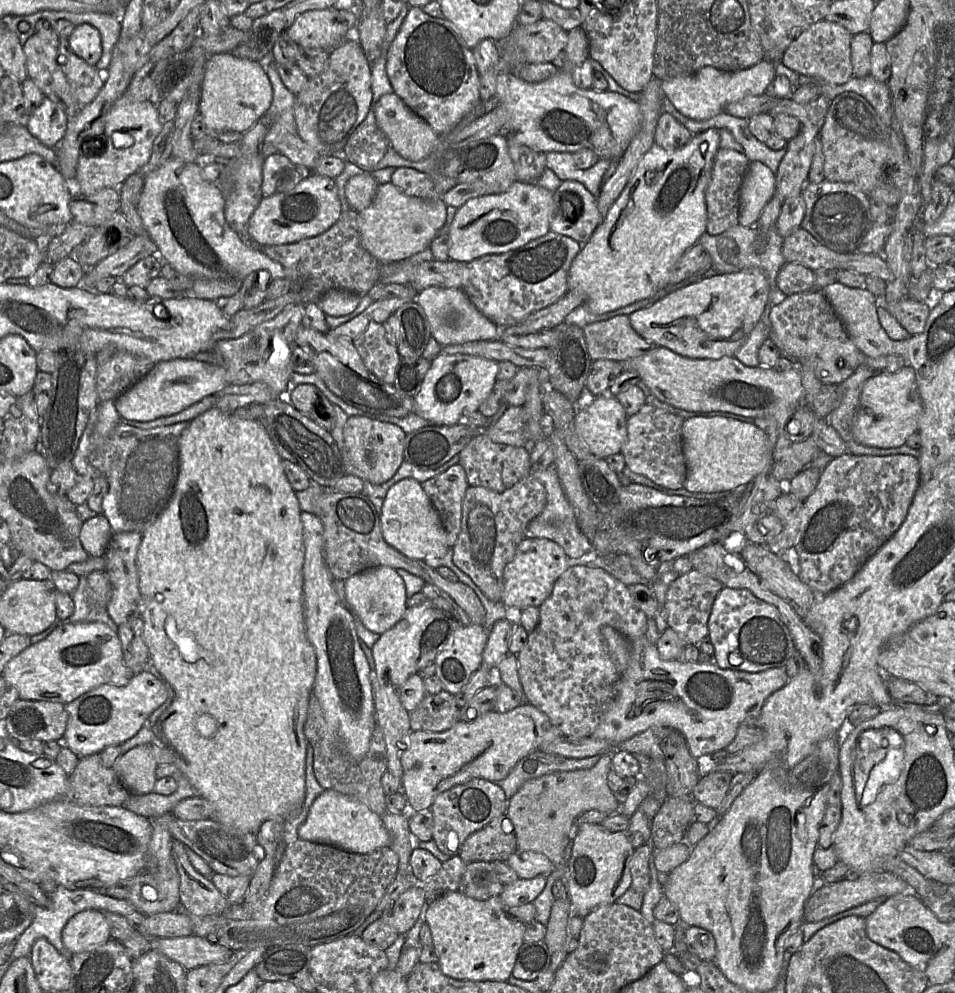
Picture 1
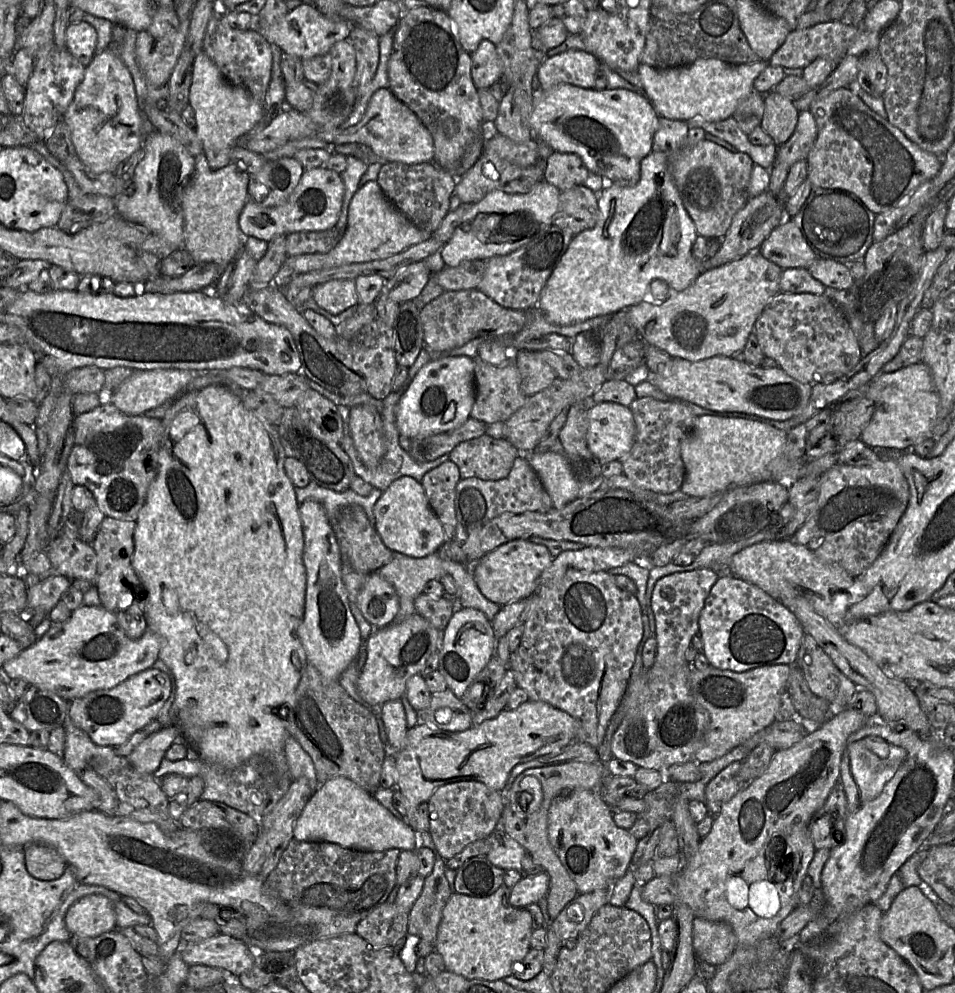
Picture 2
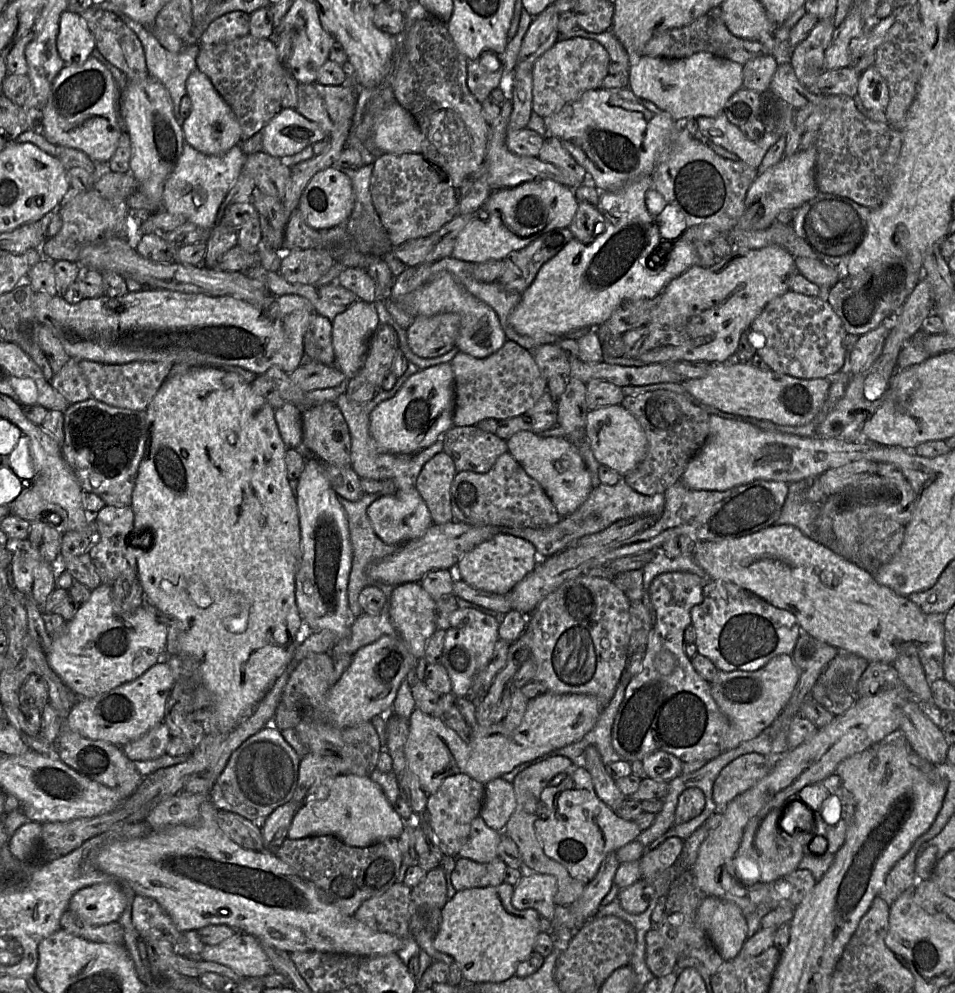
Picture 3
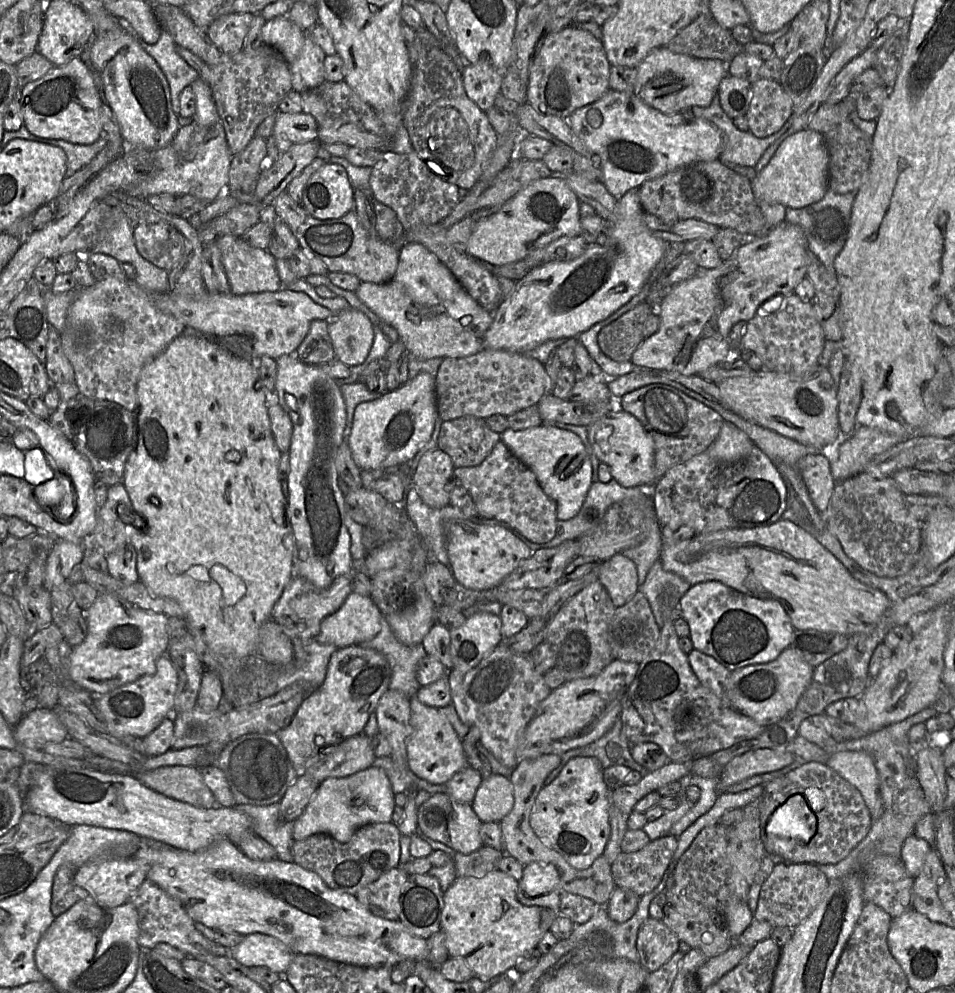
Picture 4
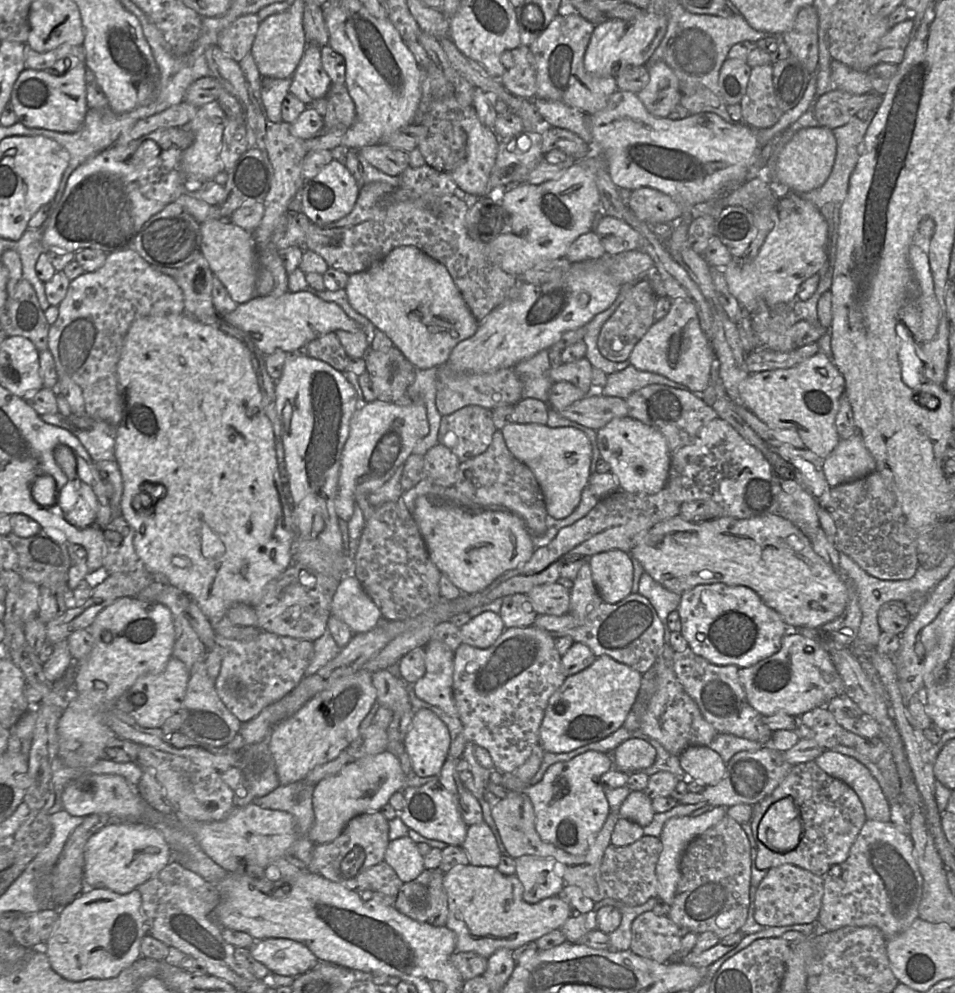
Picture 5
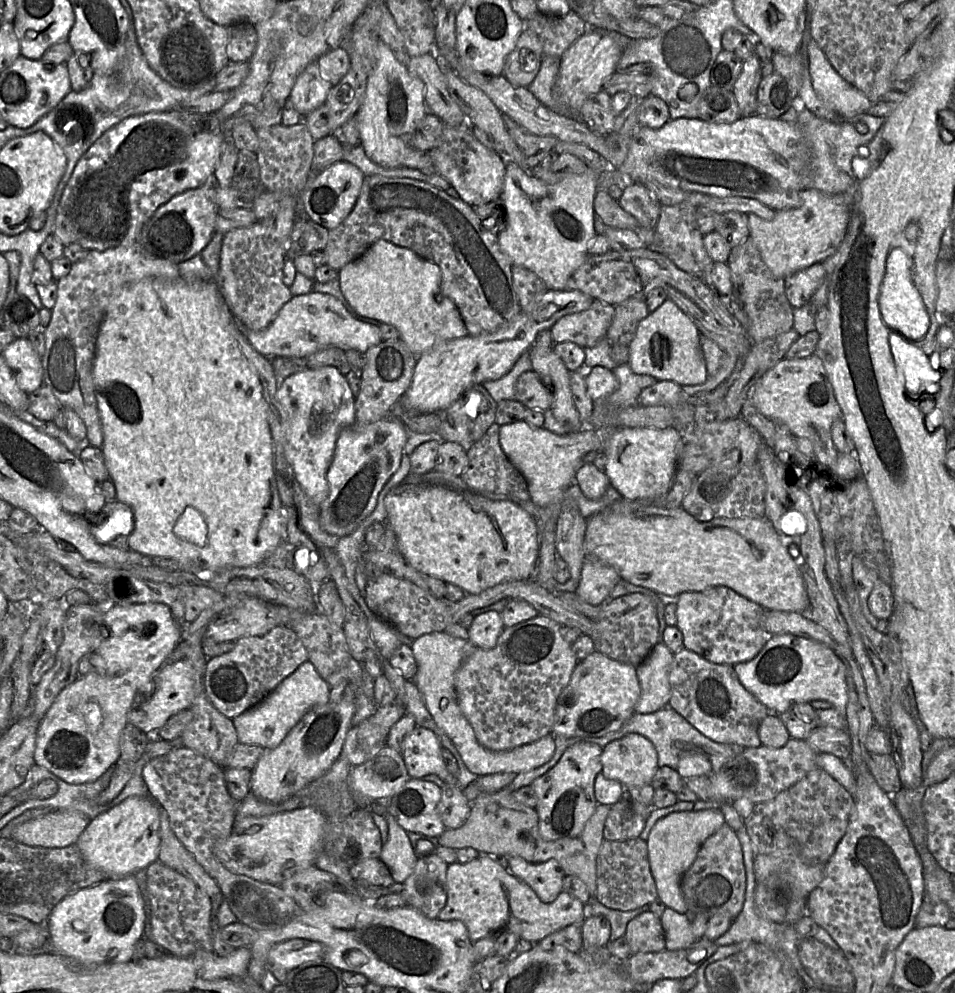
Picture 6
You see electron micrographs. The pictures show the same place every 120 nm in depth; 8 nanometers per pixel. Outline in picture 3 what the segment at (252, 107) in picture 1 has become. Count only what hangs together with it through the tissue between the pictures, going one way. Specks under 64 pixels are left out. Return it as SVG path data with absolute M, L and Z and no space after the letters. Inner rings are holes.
M198 68L188 77L186 94L192 103L191 113L182 125L186 143L207 155L222 155L241 143L241 127L233 111Z

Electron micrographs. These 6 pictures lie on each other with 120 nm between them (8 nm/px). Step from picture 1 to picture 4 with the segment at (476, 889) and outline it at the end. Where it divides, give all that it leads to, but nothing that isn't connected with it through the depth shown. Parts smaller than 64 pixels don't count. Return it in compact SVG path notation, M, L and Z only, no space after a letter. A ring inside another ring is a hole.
M483 846L471 854L456 853L453 856L457 877L484 877L488 872L499 868L503 858L501 851Z

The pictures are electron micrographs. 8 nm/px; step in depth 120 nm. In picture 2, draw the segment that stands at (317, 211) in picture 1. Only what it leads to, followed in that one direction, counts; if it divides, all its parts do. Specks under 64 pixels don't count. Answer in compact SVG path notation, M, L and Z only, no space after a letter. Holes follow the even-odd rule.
M325 167L305 170L285 203L265 207L249 200L239 216L239 226L248 237L271 241L278 235L300 231L324 231L336 227L342 211L344 182L340 173Z

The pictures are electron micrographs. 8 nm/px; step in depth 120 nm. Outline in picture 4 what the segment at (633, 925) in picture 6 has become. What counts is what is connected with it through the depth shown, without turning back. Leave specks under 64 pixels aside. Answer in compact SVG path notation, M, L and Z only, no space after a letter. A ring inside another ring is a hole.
M647 918L636 942L640 964L649 972L663 966L680 948L680 940L661 919Z

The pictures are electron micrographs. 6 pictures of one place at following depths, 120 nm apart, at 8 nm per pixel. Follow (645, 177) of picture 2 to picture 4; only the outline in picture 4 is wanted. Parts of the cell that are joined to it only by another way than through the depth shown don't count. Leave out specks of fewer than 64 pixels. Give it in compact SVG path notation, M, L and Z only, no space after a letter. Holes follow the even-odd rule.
M638 188L631 189L618 199L612 219L608 222L610 227L604 245L590 244L576 259L552 261L537 266L515 282L512 293L493 313L492 325L484 336L485 349L525 353L549 340L578 337L641 292L649 281L652 271L663 258L667 243L654 236L644 224L644 211L640 204Z

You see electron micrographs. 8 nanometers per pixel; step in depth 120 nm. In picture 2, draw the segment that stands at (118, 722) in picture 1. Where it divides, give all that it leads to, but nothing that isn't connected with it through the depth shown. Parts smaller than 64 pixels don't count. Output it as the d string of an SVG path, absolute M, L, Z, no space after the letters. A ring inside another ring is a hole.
M149 668L112 688L96 690L72 700L68 704L68 716L93 743L99 746L116 747L155 720L170 696L171 686L171 678L167 673Z

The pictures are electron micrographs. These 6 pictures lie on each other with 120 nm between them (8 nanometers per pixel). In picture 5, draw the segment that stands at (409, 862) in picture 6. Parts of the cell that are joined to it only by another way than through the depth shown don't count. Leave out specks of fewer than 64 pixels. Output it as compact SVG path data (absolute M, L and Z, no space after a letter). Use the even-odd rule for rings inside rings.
M409 836L390 840L384 860L403 883L417 880L425 870L424 858L417 848L417 843Z

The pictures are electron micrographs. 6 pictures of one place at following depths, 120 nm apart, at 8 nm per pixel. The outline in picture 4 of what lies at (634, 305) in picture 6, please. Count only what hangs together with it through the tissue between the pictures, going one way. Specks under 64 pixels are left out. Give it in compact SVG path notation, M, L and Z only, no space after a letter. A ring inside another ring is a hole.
M643 301L603 327L598 335L598 343L602 352L616 362L630 361L634 351L645 339L643 333L644 323L653 311L653 306L649 302Z

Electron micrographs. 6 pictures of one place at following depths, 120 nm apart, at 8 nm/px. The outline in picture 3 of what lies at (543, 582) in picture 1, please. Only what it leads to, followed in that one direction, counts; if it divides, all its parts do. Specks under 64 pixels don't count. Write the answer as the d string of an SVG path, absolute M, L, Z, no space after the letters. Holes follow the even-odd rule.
M498 533L467 552L454 568L455 574L472 587L496 594L508 594L539 563L532 543L509 533Z

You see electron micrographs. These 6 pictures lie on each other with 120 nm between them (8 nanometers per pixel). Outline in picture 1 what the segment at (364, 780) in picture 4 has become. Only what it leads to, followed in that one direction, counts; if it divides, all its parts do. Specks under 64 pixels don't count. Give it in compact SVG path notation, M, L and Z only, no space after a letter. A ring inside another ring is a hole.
M324 790L312 803L307 818L298 829L300 839L331 845L342 850L366 854L390 847L390 835L382 818L363 803L334 790Z

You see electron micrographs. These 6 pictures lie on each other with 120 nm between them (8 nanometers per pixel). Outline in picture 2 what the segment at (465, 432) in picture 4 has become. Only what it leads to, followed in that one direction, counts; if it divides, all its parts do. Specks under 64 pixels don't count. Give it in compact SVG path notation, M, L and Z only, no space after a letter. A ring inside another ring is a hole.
M486 434L458 444L449 459L458 468L461 479L500 480L507 477L515 459L523 455L508 440Z

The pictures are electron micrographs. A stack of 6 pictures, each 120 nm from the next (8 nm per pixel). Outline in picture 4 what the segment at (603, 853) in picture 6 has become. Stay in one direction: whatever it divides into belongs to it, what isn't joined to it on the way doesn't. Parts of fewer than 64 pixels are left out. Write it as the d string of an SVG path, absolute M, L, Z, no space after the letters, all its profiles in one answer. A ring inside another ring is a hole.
M666 835L642 849L621 852L611 864L616 887L628 889L640 897L653 891L661 882L678 847L678 837Z

